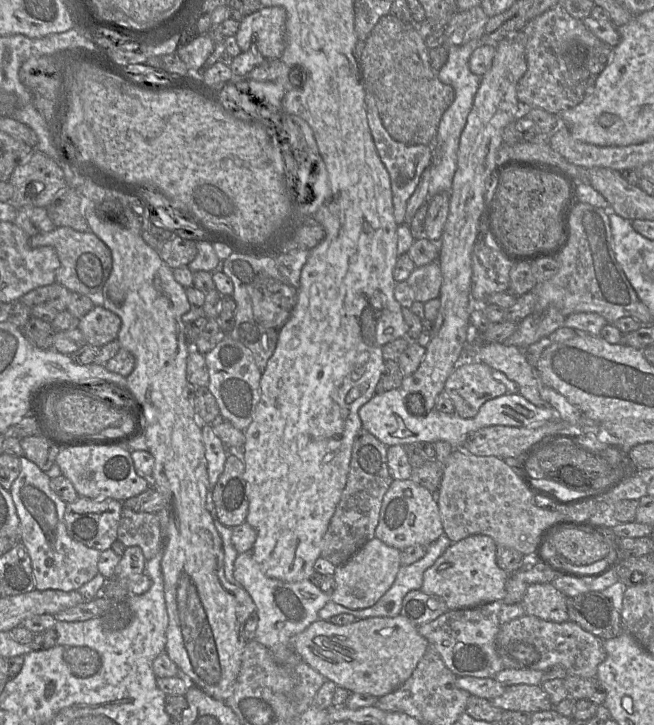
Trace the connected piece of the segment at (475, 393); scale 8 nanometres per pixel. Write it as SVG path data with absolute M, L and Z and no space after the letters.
M463 361L445 382L443 392L452 401L455 413L473 418L488 400L508 393L506 386L492 376L492 368L480 361Z

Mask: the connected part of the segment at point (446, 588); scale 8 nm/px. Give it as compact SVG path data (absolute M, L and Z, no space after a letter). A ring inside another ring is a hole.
M471 535L451 545L423 574L421 590L442 598L448 610L477 607L506 595L508 573L496 562L497 545L486 535Z

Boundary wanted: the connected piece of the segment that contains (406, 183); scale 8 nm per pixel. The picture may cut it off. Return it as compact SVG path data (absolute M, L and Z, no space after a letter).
M370 90L365 91L365 104L369 128L377 152L389 172L393 196L394 218L397 225L401 225L404 223L408 200L414 193L422 173L426 168L430 167L432 163L433 147L432 145L424 144L405 144L392 138L383 125L375 95Z

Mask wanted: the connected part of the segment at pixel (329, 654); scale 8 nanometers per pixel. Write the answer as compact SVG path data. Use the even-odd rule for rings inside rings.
M398 615L369 617L346 625L317 619L303 632L291 638L291 646L304 662L322 674L326 680L333 681L338 687L343 687L350 693L369 694L379 698L399 688L412 675L429 643L420 635L417 626Z

